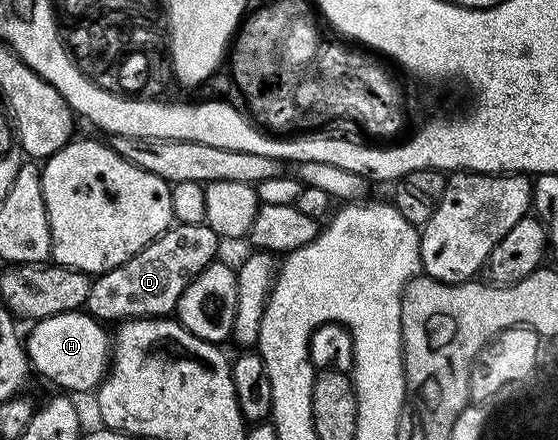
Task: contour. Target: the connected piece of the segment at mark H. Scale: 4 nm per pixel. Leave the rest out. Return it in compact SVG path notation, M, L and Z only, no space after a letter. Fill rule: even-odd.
M73 310L37 319L29 336L25 337L24 349L36 374L61 386L61 391L95 391L109 370L112 357L112 340L105 325L84 310ZM107 330L107 332L105 331Z

